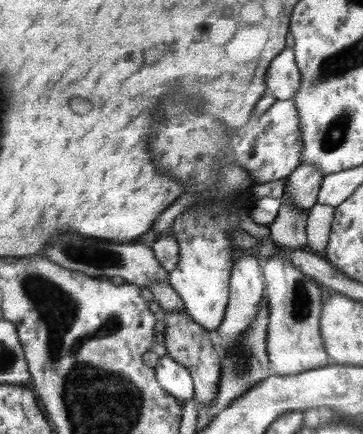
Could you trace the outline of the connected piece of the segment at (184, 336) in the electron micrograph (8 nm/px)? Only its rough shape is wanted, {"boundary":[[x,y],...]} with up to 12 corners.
{"boundary":[[165,311],[166,355],[184,365],[194,403],[216,400],[224,353],[184,311]]}

